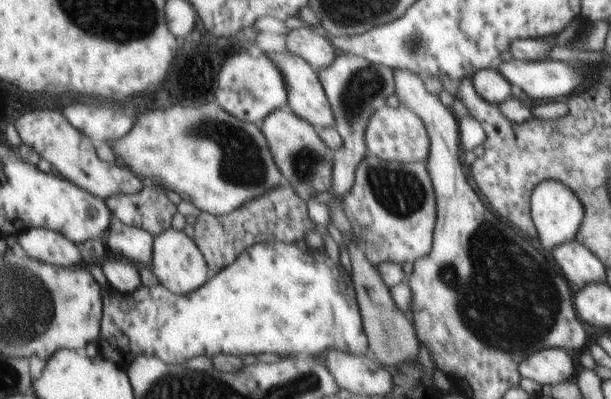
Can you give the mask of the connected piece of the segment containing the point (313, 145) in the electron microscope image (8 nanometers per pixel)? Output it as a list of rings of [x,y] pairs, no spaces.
[[[285,106],[268,114],[262,120],[260,129],[282,178],[289,182],[301,200],[307,202],[315,194],[332,192],[334,152],[327,148],[311,123],[295,116],[289,106]]]

